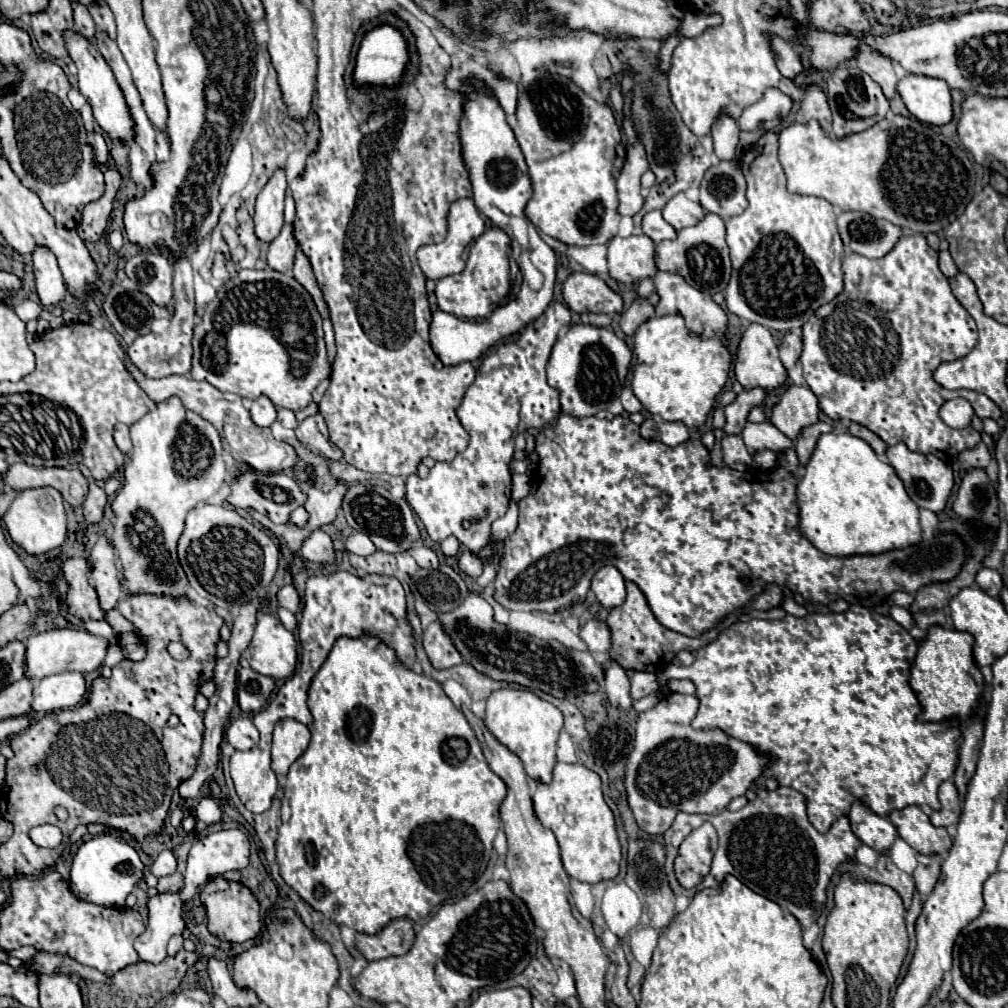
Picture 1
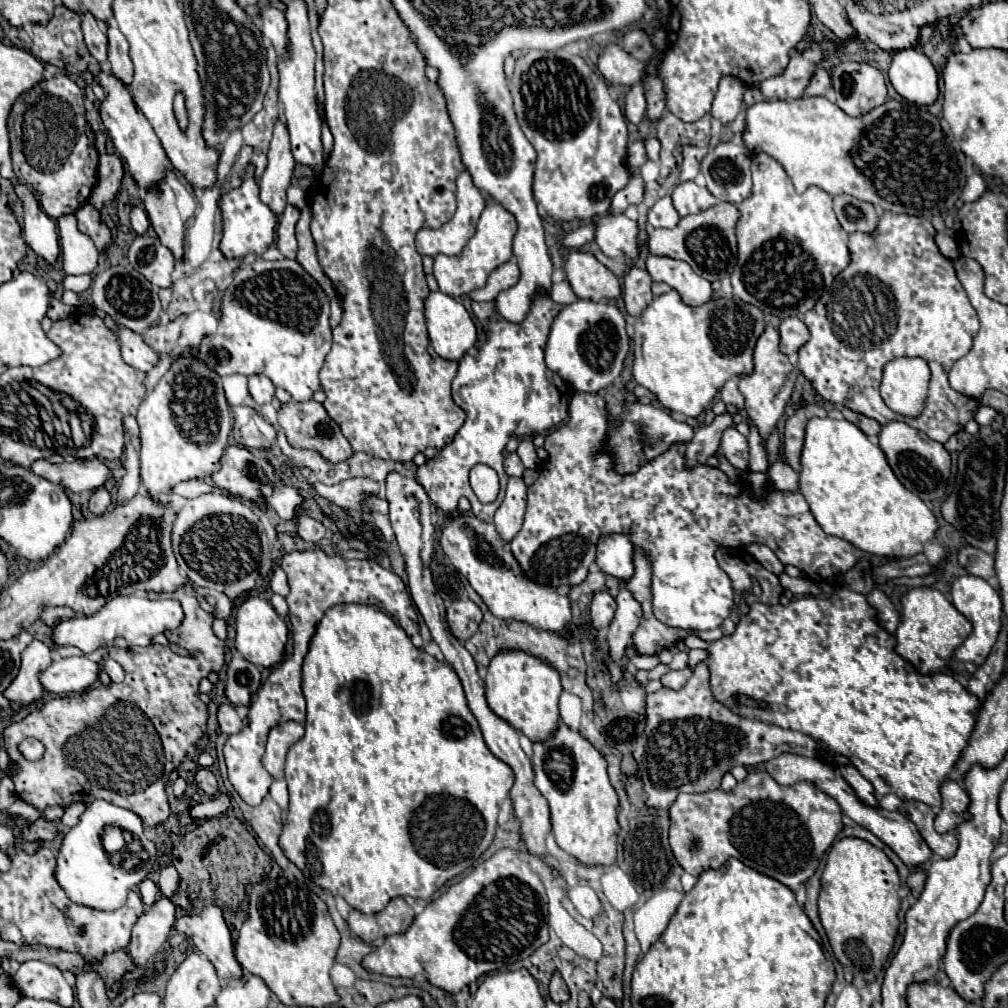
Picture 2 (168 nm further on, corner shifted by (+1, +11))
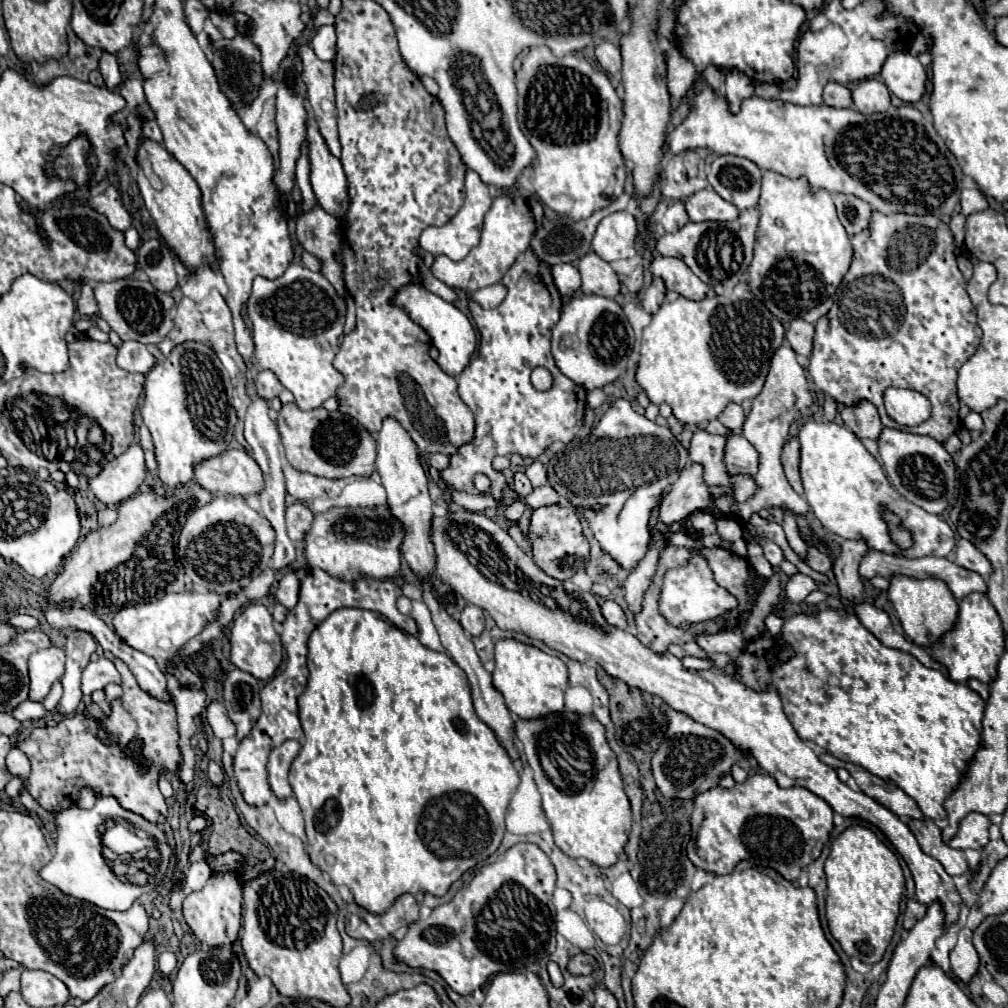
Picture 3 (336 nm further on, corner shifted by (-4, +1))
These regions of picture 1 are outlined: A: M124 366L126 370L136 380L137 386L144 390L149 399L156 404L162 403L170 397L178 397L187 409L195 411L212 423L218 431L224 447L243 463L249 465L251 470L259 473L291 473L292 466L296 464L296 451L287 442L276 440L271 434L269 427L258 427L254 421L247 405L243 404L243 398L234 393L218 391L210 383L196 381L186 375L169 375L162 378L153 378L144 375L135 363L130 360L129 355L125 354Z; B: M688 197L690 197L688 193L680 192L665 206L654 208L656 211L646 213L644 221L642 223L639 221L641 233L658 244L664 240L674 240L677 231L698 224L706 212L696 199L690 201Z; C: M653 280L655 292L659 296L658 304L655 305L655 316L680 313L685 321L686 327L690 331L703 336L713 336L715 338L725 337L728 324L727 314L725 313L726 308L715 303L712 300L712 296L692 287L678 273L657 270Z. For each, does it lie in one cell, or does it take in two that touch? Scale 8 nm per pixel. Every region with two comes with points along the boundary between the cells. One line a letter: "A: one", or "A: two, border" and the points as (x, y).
A: one
B: two, border (660, 208), (663, 218), (676, 231)
C: one

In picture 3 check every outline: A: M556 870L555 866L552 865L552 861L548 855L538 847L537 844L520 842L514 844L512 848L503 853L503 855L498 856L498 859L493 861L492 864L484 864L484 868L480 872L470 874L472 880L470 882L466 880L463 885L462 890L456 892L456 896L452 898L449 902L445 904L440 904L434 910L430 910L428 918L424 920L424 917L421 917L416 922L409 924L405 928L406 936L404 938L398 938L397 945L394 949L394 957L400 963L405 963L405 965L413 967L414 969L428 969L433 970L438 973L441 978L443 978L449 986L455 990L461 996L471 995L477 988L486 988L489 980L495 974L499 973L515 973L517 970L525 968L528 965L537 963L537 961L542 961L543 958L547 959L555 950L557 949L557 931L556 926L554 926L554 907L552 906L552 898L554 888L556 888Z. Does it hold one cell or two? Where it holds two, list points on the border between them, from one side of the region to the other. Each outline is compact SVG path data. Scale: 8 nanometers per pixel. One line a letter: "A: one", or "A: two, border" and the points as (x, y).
A: one

